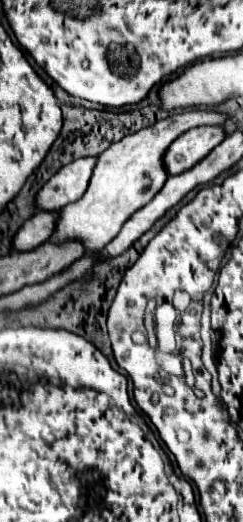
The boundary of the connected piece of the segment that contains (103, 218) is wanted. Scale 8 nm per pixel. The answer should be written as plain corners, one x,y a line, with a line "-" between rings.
186,110
182,114
174,114
166,120
160,120
154,126
148,126
140,132
124,136
120,142
112,144
98,156
86,194
78,202
68,204
58,212
58,220
52,236
48,238
48,244
58,246
64,242
80,242
86,248
86,252
104,248
110,240
114,240
116,232
122,228
128,216
132,216
134,210
146,206
156,196
158,188
162,188
162,182
166,182
168,176
162,168
162,152
166,152
168,144
190,128
202,124
218,126
224,122
226,116
218,112

